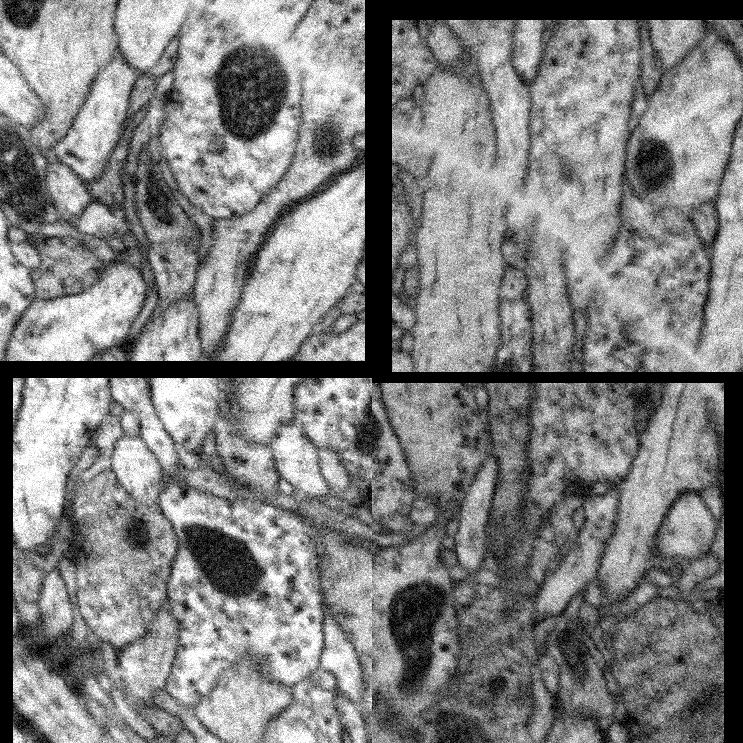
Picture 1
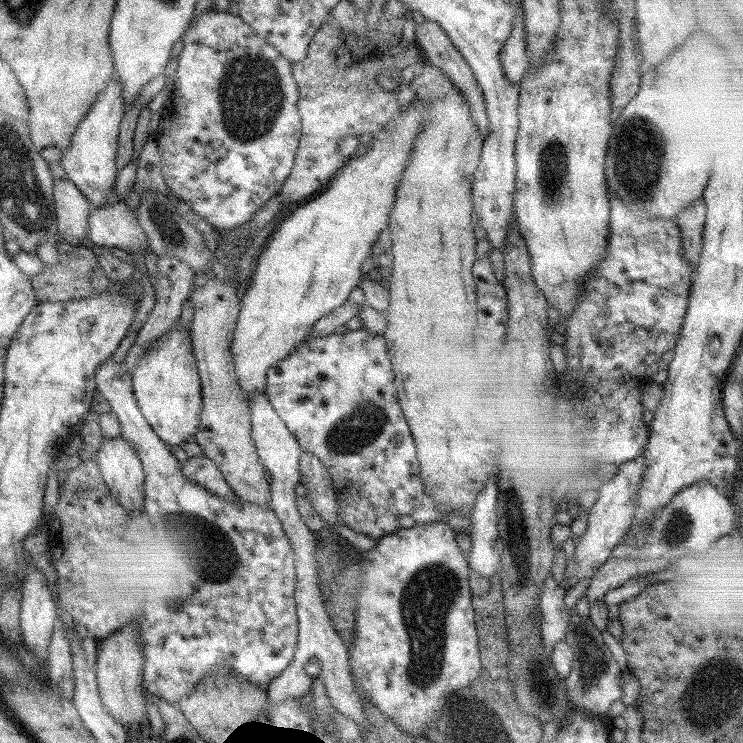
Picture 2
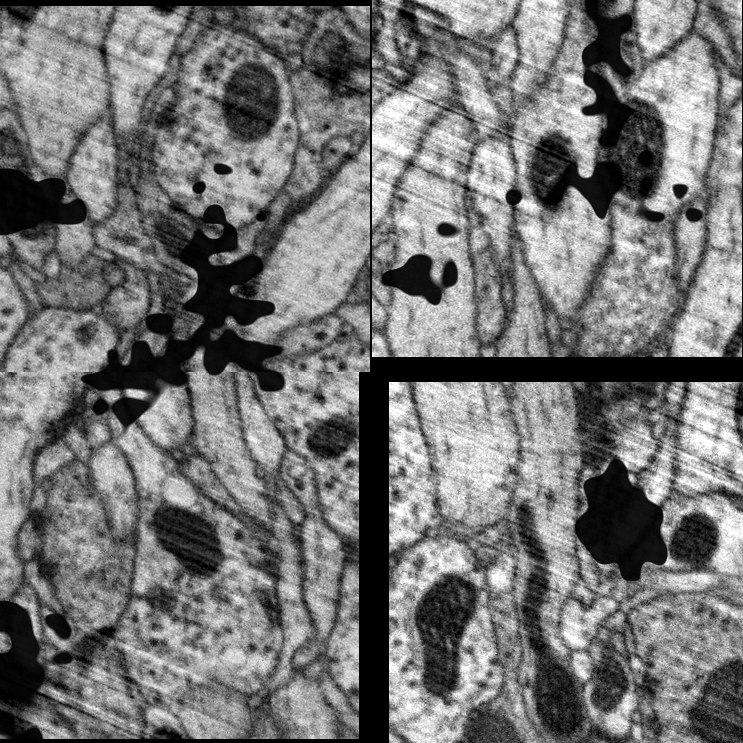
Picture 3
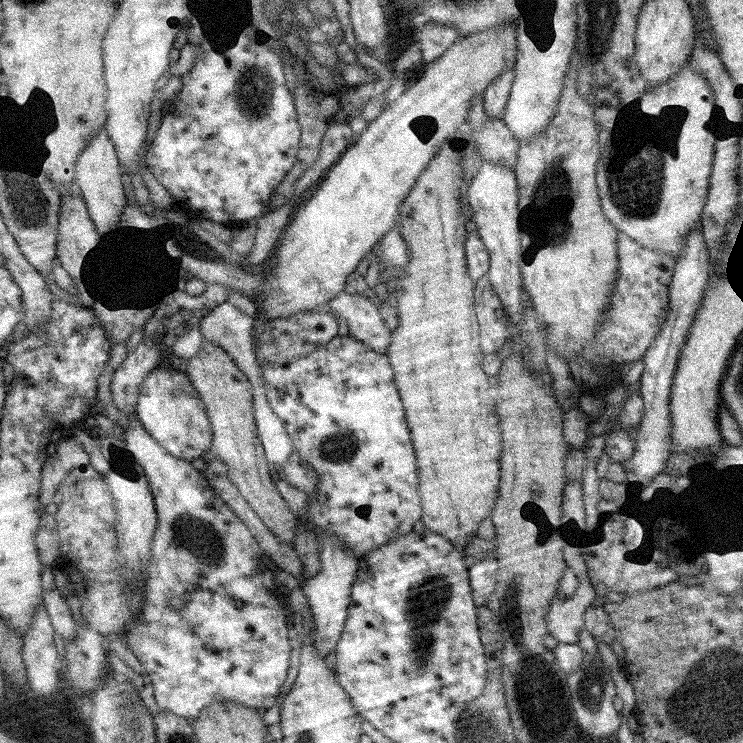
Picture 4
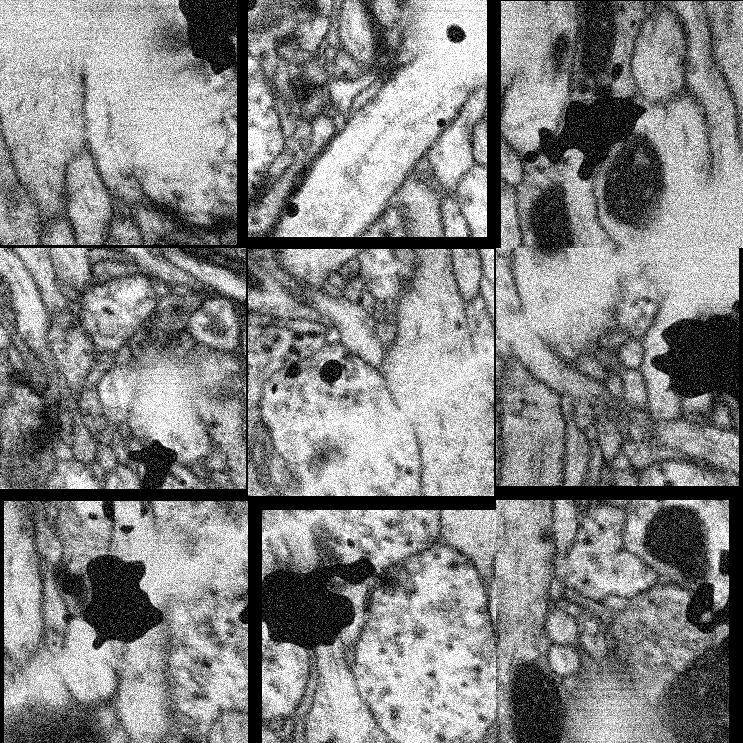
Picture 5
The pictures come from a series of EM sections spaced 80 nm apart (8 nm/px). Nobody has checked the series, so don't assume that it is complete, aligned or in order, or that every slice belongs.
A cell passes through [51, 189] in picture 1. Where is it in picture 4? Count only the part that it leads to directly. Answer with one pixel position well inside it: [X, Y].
[76, 241]

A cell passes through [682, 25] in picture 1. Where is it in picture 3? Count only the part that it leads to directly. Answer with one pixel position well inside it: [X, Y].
[665, 5]

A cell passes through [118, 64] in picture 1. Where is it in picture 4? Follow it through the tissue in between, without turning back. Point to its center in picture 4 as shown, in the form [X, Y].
[98, 174]

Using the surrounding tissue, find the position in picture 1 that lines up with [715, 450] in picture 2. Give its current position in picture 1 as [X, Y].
[704, 466]

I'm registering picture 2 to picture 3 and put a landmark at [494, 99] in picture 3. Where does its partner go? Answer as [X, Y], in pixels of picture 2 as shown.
[495, 114]

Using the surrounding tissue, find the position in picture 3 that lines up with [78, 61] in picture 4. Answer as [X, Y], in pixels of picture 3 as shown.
[76, 67]

